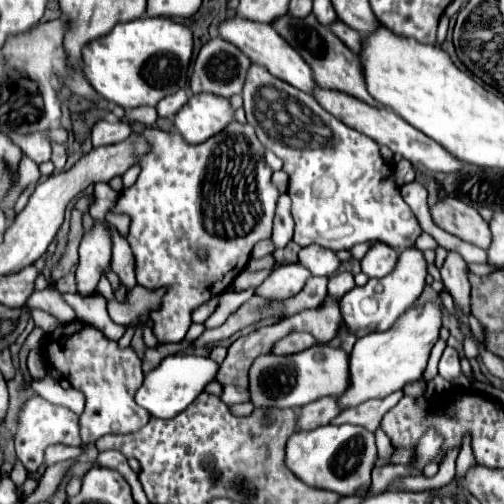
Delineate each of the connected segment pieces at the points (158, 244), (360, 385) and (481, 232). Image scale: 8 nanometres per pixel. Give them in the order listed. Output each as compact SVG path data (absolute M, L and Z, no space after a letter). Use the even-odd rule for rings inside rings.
M232 120L222 132L198 146L186 144L178 132L144 128L140 134L148 142L146 156L138 158L142 172L134 186L120 194L114 212L126 212L132 218L128 242L136 260L138 284L146 288L166 288L162 308L150 316L154 322L152 332L160 344L177 343L192 324L190 312L212 296L222 294L246 268L256 242L270 238L280 192L272 182L272 168L264 162L264 146L250 124ZM200 246L208 250L208 260L204 262L196 258L196 248Z
M424 304L420 308L410 308L394 328L386 332L372 332L356 340L350 354L350 384L346 392L338 398L340 410L356 408L372 398L386 398L392 392L404 390L406 384L422 378L430 350L438 340L442 326L442 310L436 304Z
M444 196L434 206L430 206L430 216L436 226L442 230L462 238L480 248L488 248L490 244L490 230L488 222L476 212L476 208L462 204L450 196Z

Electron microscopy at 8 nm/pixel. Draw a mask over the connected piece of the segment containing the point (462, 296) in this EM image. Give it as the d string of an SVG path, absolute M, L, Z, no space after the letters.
M454 252L448 254L448 258L444 260L444 266L440 268L444 286L452 294L454 304L470 318L472 316L472 310L470 310L470 284L466 280L466 272L468 272L466 262Z

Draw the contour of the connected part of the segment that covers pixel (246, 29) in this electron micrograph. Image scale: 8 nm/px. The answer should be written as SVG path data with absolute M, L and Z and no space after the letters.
M232 18L232 20L226 20L226 22L220 24L220 36L224 40L232 42L234 46L238 46L252 62L266 66L274 76L278 76L284 82L292 84L294 88L314 96L316 80L314 80L314 74L312 74L312 68L270 24L258 24L258 22L250 22L250 20L242 20L242 18Z

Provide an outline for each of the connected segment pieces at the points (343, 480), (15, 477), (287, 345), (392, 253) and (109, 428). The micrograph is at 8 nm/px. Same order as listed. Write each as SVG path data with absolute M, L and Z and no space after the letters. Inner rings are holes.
M354 424L320 426L316 430L292 436L286 444L286 466L304 484L330 490L340 496L352 496L362 486L370 486L372 482L370 474L376 460L380 458L380 460L390 462L392 456L394 456L394 446L380 428L376 432L370 432ZM374 434L376 434L376 442L374 442ZM376 446L378 446L378 454L376 454Z
M16 458L13 471L9 474L9 477L14 482L16 487L21 486L25 482L25 480L28 478L28 471L23 466L21 461L17 458Z
M292 332L292 334L284 336L282 340L278 340L278 342L274 344L272 352L286 356L286 354L302 352L302 350L310 348L314 342L316 342L316 338L314 338L312 334L308 334L308 332Z
M376 242L368 250L368 254L360 260L362 272L368 278L384 278L384 276L388 276L396 268L396 262L398 262L398 250L386 246L382 242Z
M72 320L70 324L58 324L50 334L44 336L42 358L46 366L60 372L62 378L66 378L85 396L85 409L79 420L83 443L94 444L104 434L136 432L150 420L150 412L134 402L134 392L138 386L142 386L144 372L142 360L132 346L120 348L118 342L106 338L96 326Z

